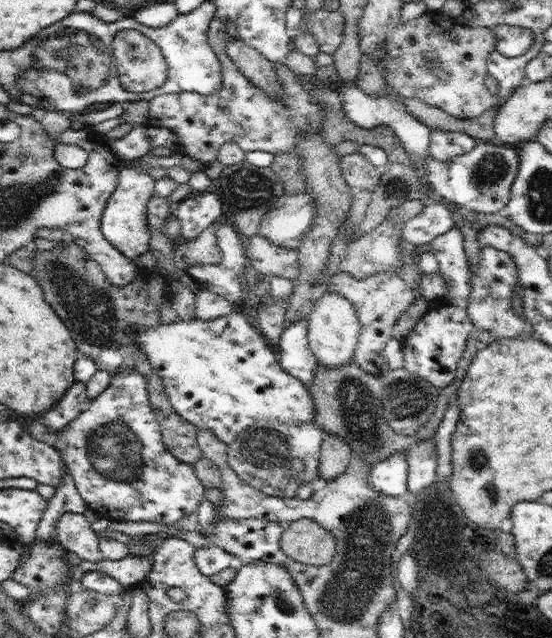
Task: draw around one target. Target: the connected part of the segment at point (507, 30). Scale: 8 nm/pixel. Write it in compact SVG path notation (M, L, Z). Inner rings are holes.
M500 24L493 27L496 47L506 57L520 57L529 51L534 41L534 34L527 27Z

